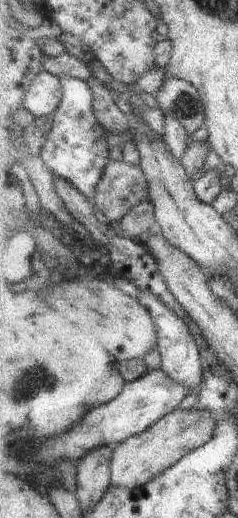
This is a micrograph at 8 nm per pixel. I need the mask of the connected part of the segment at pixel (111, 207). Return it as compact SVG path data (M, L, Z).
M112 160L98 184L93 203L113 222L126 218L136 206L148 200L151 200L150 183L141 165Z

